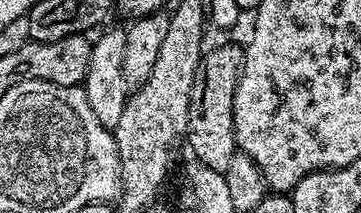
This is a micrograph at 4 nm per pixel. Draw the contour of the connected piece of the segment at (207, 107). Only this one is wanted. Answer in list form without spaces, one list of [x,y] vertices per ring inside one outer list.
[[[235,44],[208,47],[199,59],[199,69],[193,78],[193,90],[189,98],[185,144],[191,147],[191,156],[196,161],[221,173],[229,170],[229,161],[237,151],[233,126],[233,98],[237,94],[237,82],[241,78],[243,53],[244,49]]]

